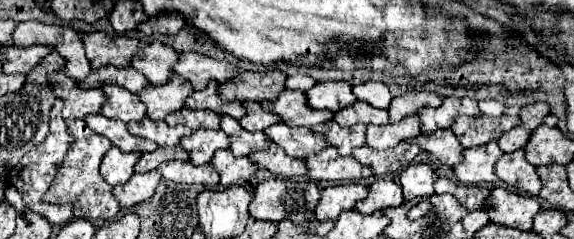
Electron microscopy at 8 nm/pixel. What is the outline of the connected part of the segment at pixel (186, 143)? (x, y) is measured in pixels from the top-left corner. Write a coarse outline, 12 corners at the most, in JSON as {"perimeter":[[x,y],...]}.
{"perimeter":[[198,129],[180,139],[194,165],[228,147],[224,131]]}

